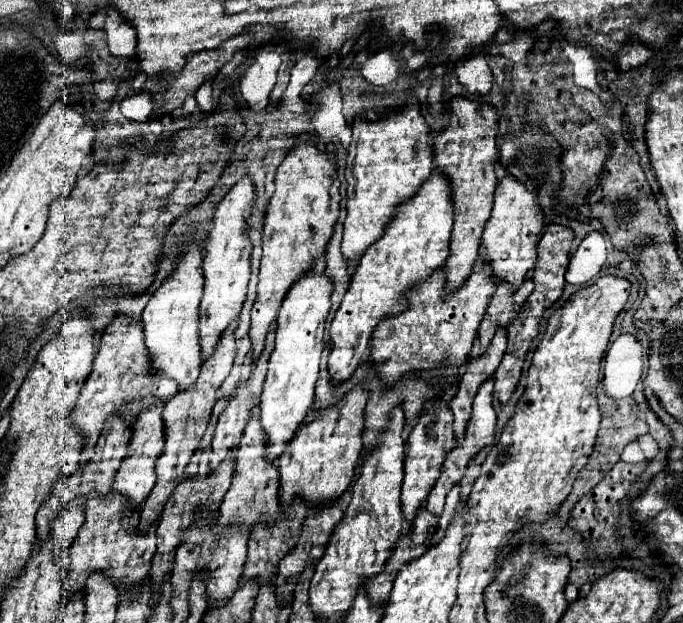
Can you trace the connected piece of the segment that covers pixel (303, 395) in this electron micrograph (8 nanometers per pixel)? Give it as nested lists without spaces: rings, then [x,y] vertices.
[[[308,273],[288,291],[276,321],[276,347],[270,355],[268,375],[260,403],[260,423],[266,433],[266,459],[274,463],[306,421],[314,401],[320,355],[324,349],[324,325],[330,311],[332,283],[324,273]]]

